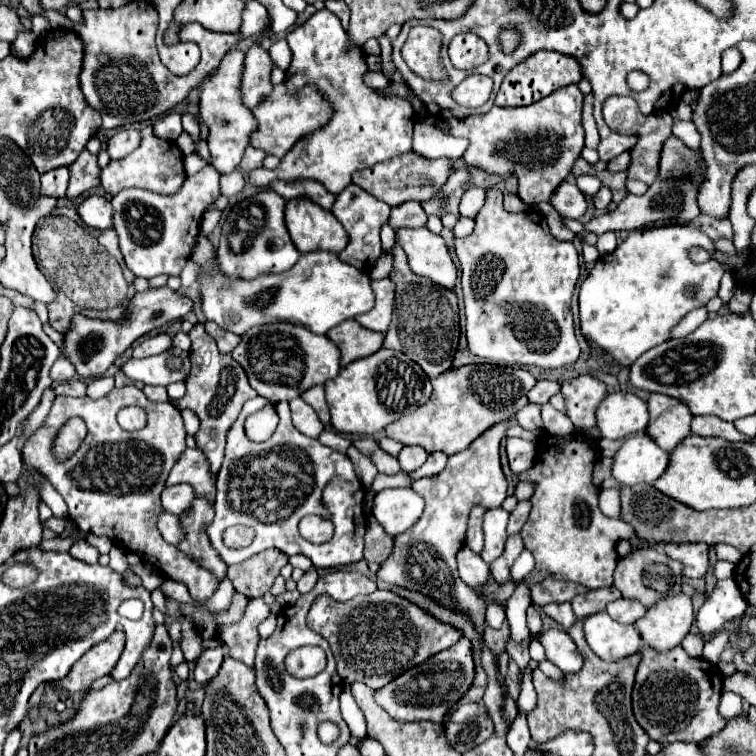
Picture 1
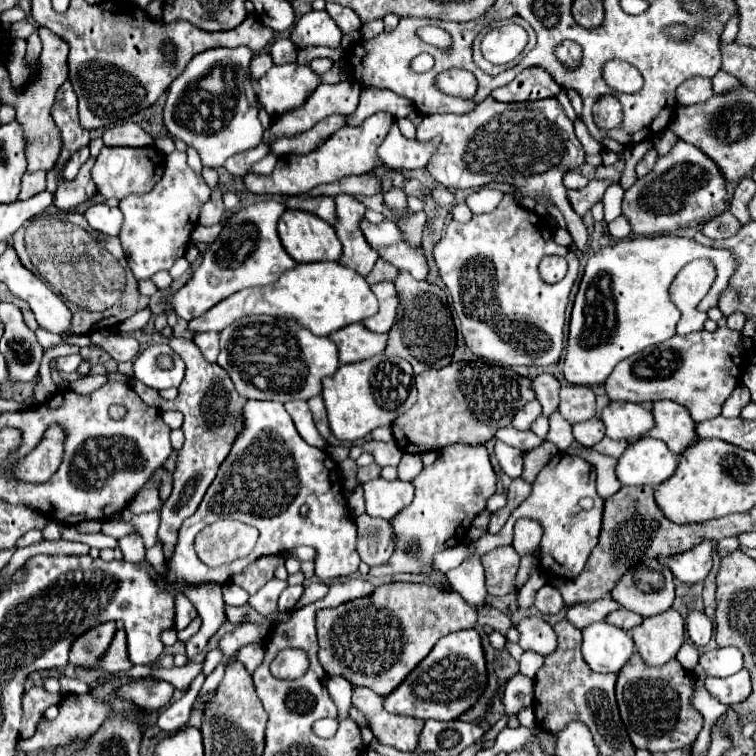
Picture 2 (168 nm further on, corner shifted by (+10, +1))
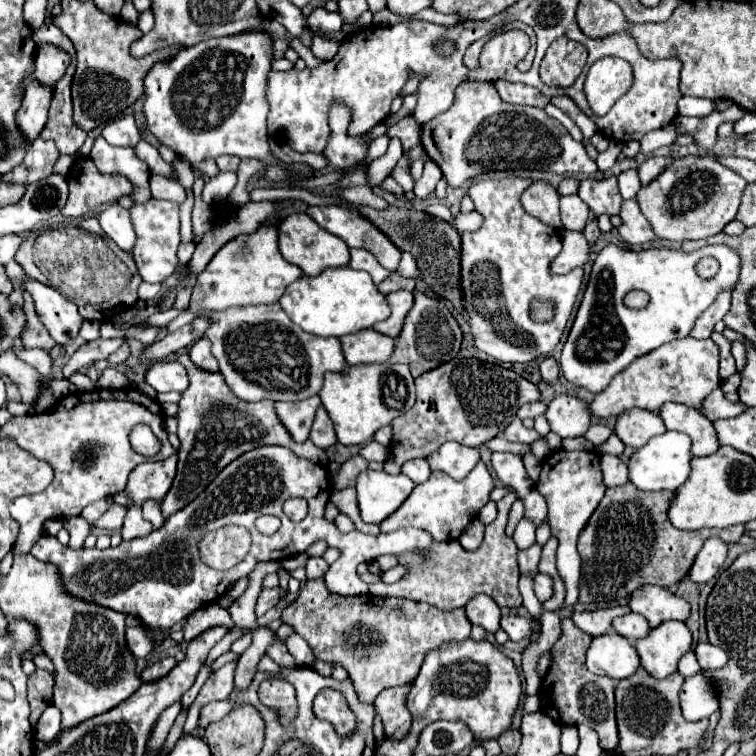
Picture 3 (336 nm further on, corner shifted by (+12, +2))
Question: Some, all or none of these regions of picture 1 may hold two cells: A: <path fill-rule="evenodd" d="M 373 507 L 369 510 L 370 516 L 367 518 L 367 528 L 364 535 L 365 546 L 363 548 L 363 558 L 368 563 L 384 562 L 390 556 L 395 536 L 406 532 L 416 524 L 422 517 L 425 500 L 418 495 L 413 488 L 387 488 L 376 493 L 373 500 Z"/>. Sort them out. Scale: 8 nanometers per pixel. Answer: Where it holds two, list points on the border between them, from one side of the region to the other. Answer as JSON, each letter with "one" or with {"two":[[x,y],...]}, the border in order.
{"A":{"two":[[371,514],[381,527],[393,539]]}}

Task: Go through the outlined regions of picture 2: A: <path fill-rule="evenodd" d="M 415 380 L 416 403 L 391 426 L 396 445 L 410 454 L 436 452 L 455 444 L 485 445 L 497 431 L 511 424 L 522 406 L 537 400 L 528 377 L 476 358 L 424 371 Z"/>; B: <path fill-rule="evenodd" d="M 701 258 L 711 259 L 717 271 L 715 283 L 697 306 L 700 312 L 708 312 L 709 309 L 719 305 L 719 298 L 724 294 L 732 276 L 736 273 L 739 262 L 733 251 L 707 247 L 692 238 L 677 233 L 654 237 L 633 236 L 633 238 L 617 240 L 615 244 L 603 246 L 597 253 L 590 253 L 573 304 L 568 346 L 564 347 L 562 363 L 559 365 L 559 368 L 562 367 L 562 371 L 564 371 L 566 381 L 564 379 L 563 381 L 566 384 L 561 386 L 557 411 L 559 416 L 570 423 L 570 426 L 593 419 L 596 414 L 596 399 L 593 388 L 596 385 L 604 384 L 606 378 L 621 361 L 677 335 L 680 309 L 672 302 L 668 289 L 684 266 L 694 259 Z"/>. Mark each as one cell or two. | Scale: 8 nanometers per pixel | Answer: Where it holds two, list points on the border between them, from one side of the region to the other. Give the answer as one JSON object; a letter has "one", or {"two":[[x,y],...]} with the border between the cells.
{"A":"one","B":{"two":[[565,384],[583,385],[592,388]]}}

